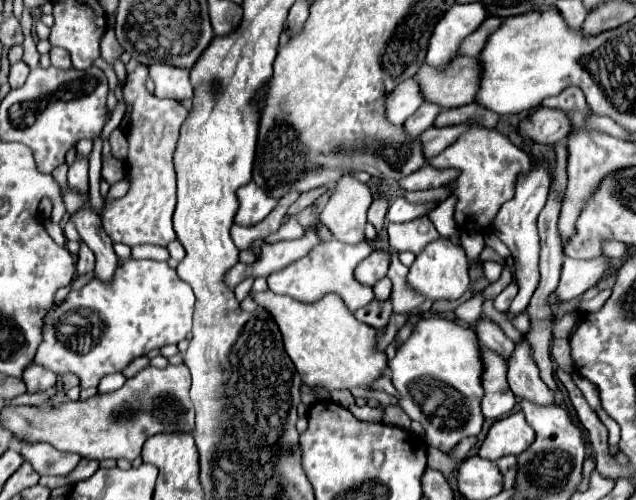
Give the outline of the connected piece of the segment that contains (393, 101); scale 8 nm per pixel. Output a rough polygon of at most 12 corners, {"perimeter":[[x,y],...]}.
{"perimeter":[[413,78],[385,98],[385,116],[403,124],[423,104]]}

